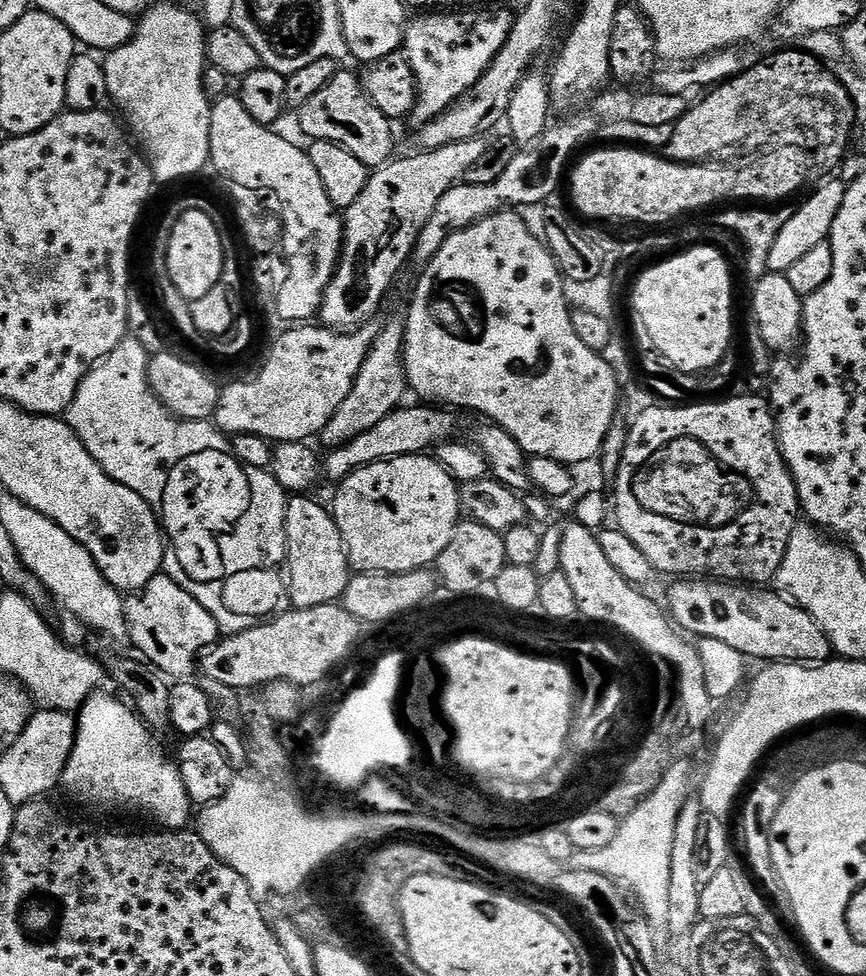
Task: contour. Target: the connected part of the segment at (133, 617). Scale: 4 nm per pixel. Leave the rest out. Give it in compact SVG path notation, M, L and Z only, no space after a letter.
M167 574L155 576L146 586L131 593L124 601L124 621L128 624L127 639L137 648L135 651L149 664L156 664L170 678L184 678L192 667L197 667L198 657L209 646L217 643L218 625L212 614L192 597L187 587L175 584Z

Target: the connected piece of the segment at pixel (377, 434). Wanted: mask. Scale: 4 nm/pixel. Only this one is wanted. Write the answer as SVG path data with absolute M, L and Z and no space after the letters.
M401 406L396 411L386 414L378 426L370 426L366 434L358 434L350 442L340 448L331 449L322 460L322 472L333 482L345 480L355 468L364 468L379 460L392 460L396 456L414 456L424 454L433 446L453 439L452 431L455 430L453 418L440 406L420 406L424 408L408 408Z

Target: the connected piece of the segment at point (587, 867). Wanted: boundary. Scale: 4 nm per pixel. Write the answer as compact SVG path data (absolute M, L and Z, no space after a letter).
M676 762L672 765L655 781L656 789L620 820L620 829L618 834L614 834L614 842L589 852L576 850L570 861L571 867L579 872L597 872L617 882L626 880L640 898L638 907L648 919L648 925L660 946L670 940L670 850L674 850L676 819L689 799L688 772L682 764Z

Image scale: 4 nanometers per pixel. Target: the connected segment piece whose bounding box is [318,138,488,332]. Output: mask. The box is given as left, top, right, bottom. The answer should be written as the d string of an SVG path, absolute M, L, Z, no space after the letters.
M487 139L456 140L433 152L420 150L417 156L393 159L369 175L366 190L358 194L354 206L342 216L344 246L340 249L340 263L326 286L318 313L323 327L351 332L373 319L404 263L413 259L418 238L438 202L442 202L442 194L461 183L467 177L464 175L487 154L488 144L484 140Z

